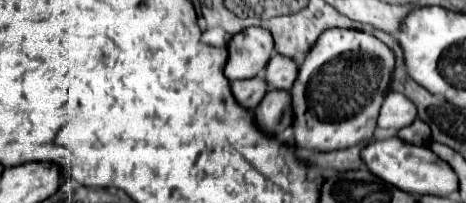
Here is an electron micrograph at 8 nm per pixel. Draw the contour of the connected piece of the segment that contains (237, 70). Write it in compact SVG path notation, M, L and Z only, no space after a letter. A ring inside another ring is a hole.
M248 27L232 37L228 51L230 57L224 67L224 75L230 81L250 79L262 73L268 65L274 53L274 39L272 33L264 27Z

